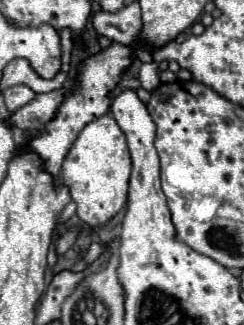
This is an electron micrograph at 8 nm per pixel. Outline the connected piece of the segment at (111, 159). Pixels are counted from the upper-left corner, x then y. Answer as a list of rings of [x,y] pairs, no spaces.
[[[102,115],[88,123],[76,137],[62,165],[62,183],[70,187],[72,199],[78,205],[78,217],[88,225],[104,225],[110,221],[126,205],[130,171],[132,161],[126,137],[116,119]]]

